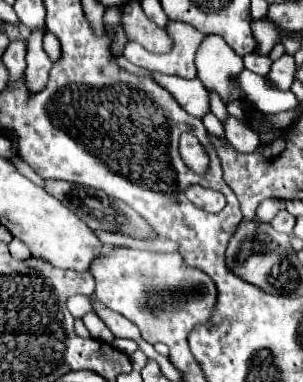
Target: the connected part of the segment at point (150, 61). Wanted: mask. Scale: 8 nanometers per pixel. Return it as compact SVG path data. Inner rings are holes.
M168 20L166 32L172 38L172 50L166 54L148 52L138 42L126 42L124 46L124 58L130 60L136 66L164 72L164 74L176 74L182 78L194 78L196 66L194 66L194 54L204 40L204 34L196 30L194 26L188 26L186 22Z

